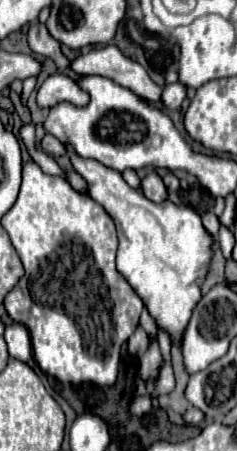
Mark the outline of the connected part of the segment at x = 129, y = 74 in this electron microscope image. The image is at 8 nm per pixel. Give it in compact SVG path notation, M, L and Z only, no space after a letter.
M114 44L78 56L76 60L72 60L70 68L78 74L106 76L116 84L130 88L136 96L144 100L160 102L162 88L150 80L150 76L138 62L126 58Z

